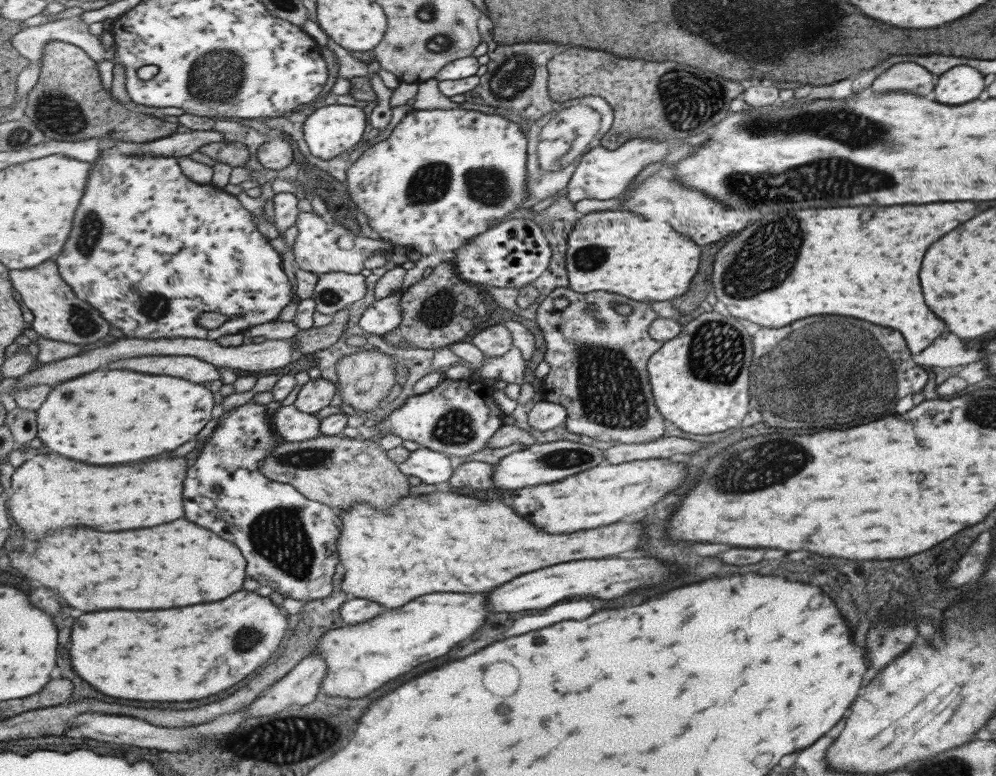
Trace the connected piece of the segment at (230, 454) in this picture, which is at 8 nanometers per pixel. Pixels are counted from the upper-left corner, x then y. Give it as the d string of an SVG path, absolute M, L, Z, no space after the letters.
M253 401L220 416L216 429L208 437L187 476L187 518L195 520L195 524L203 528L211 528L225 540L239 544L239 548L243 548L243 556L247 556L247 574L263 586L296 600L325 598L334 591L334 574L341 566L337 542L343 522L333 508L306 497L295 485L272 481L263 474L262 464L282 442L272 425L272 417L269 406Z

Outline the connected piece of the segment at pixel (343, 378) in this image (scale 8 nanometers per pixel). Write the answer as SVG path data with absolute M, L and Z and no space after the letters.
M362 351L342 358L335 366L340 382L338 392L341 400L356 411L369 411L379 408L381 400L397 384L395 364L397 362L391 355L385 355L385 353L379 353L379 351Z

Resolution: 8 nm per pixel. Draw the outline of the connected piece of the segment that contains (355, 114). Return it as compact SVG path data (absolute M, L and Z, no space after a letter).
M341 104L325 105L307 116L302 126L305 138L303 146L314 156L323 160L331 160L363 140L363 134L367 132L367 122L370 122L370 118L367 118L365 110L357 106Z

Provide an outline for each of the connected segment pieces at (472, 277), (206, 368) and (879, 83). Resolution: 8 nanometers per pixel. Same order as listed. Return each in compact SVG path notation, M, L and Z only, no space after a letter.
M519 218L508 219L499 223L489 231L469 239L462 243L462 247L454 251L456 272L465 281L483 287L495 286L495 288L523 288L531 284L536 278L539 278L550 267L553 258L553 249L548 243L545 230L540 227L534 219Z
M143 356L113 362L109 368L129 368L137 372L163 372L165 376L183 376L185 380L195 380L195 384L205 384L221 378L219 367L203 362L193 356Z
M895 64L891 68L887 68L885 72L881 72L871 83L873 92L911 92L911 94L927 94L931 92L933 82L931 82L931 74L917 66L917 64Z

